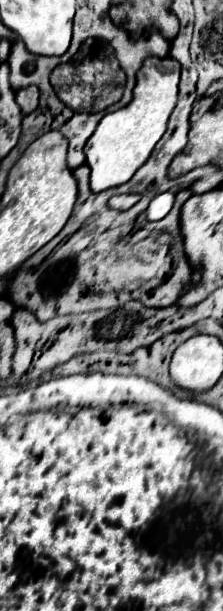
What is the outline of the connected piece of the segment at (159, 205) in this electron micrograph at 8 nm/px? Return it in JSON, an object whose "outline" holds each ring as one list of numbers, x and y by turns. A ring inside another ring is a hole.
{"outline":[[164,192,164,194,158,194,150,206,148,206,148,220,162,220,164,216,168,216,168,212,172,210,176,202,176,192]]}

